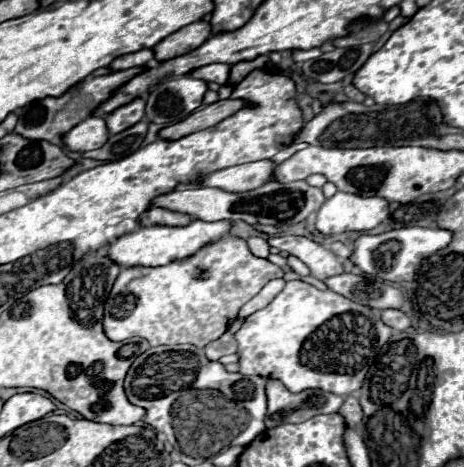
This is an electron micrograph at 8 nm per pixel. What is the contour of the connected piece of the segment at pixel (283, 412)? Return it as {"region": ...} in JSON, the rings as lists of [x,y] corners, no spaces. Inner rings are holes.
{"region":[[[267,381],[267,417],[265,427],[273,429],[285,423],[301,423],[321,413],[337,413],[343,405],[343,397],[325,391],[301,391],[291,393],[281,381]]]}

